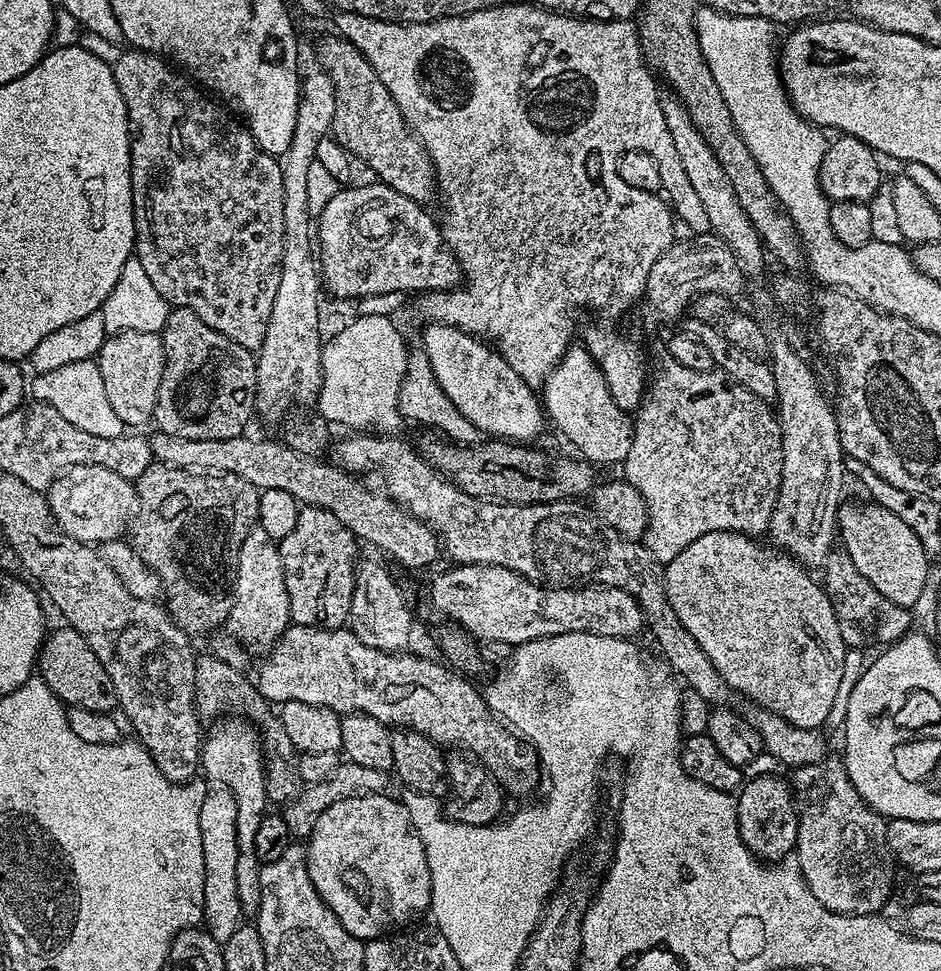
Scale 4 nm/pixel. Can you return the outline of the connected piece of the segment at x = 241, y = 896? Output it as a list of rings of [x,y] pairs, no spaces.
[[[232,718],[226,724],[216,724],[212,733],[205,735],[200,750],[202,772],[213,785],[223,786],[237,803],[237,886],[238,902],[245,917],[254,918],[260,913],[262,890],[260,870],[262,863],[255,856],[255,838],[260,819],[269,807],[268,786],[264,783],[264,753],[260,735],[251,723],[242,718]]]

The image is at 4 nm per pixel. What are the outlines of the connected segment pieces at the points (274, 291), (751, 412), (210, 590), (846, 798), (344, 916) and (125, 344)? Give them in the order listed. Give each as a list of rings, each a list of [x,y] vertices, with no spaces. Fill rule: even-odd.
[[[127,51],[114,60],[112,73],[118,82],[118,90],[122,90],[122,102],[126,102],[128,126],[132,138],[130,166],[132,167],[132,209],[136,227],[135,259],[142,262],[142,270],[146,270],[150,282],[154,282],[154,290],[158,290],[158,294],[162,294],[162,298],[166,298],[169,305],[194,310],[194,314],[198,314],[198,318],[202,318],[206,326],[218,330],[218,334],[230,338],[230,342],[249,350],[258,350],[266,338],[270,310],[278,307],[278,301],[281,299],[278,294],[278,282],[284,249],[284,215],[282,214],[280,160],[271,156],[269,152],[263,152],[258,142],[254,142],[254,138],[248,133],[247,127],[227,107],[221,106],[215,99],[207,100],[203,96],[205,93],[191,79],[188,81],[186,77],[179,76],[171,68],[173,65],[167,59],[151,52]]]
[[[664,358],[660,369],[653,376],[651,373],[644,401],[635,413],[630,454],[622,471],[646,502],[648,529],[642,543],[661,566],[678,558],[702,534],[767,533],[782,478],[782,438],[777,413],[719,370],[686,370],[686,366]]]
[[[155,462],[137,478],[134,487],[137,501],[142,502],[142,508],[144,504],[144,520],[137,519],[131,525],[130,543],[142,562],[158,574],[166,600],[168,596],[166,607],[173,622],[192,638],[214,631],[219,624],[227,625],[228,613],[232,611],[232,580],[220,579],[227,568],[229,571],[236,549],[257,523],[261,489],[234,474],[200,476],[196,472]]]
[[[825,758],[797,768],[791,775],[790,787],[796,802],[796,817],[800,819],[794,859],[800,864],[810,894],[814,894],[814,898],[818,898],[826,910],[837,912],[839,916],[874,916],[883,913],[884,903],[892,896],[897,868],[892,849],[888,847],[885,817],[875,812],[858,794],[844,768],[843,759]]]
[[[389,794],[344,798],[322,811],[306,837],[308,873],[338,922],[361,942],[411,925],[432,907],[432,879],[414,816]]]
[[[117,332],[109,335],[101,346],[98,363],[106,398],[110,398],[114,414],[118,414],[129,429],[140,430],[144,423],[152,420],[164,373],[164,361],[164,341],[155,332]]]

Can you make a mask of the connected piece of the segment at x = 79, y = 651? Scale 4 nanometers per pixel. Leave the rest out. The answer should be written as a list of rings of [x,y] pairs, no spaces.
[[[67,626],[61,628],[53,633],[51,631],[41,644],[37,657],[39,677],[50,686],[61,703],[69,707],[90,709],[92,712],[115,711],[119,700],[106,668],[98,662],[97,655],[77,631]]]

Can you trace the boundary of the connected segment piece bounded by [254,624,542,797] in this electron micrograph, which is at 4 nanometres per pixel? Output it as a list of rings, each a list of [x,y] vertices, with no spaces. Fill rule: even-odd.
[[[292,624],[265,655],[268,657],[261,662],[260,669],[254,675],[254,683],[264,699],[276,706],[284,705],[288,700],[306,702],[311,706],[335,709],[340,714],[373,716],[385,726],[420,732],[431,738],[435,744],[449,744],[454,748],[452,750],[459,750],[479,761],[509,797],[530,795],[535,790],[536,783],[541,783],[542,780],[540,760],[531,744],[520,739],[511,728],[492,715],[483,695],[477,689],[475,692],[464,681],[467,679],[463,675],[457,674],[443,663],[435,664],[424,656],[404,655],[408,654],[383,652],[366,646],[366,642],[358,639],[347,627],[304,628],[300,624]]]

